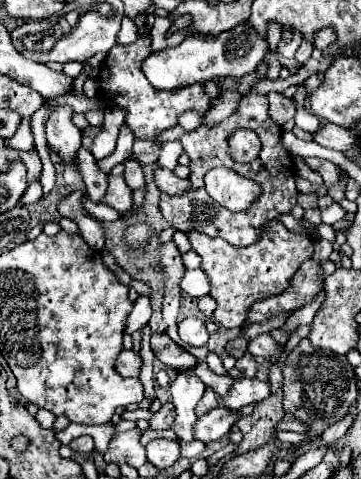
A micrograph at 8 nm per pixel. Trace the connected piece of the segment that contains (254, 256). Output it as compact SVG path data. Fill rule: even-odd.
M282 223L270 225L270 233L266 233L258 245L244 249L234 249L228 241L206 237L198 231L190 231L188 239L192 243L192 249L202 257L200 267L208 273L212 285L210 297L216 301L214 321L226 329L240 327L252 303L282 293L294 275L294 269L298 269L298 265L310 259L314 253L314 239L290 233Z

